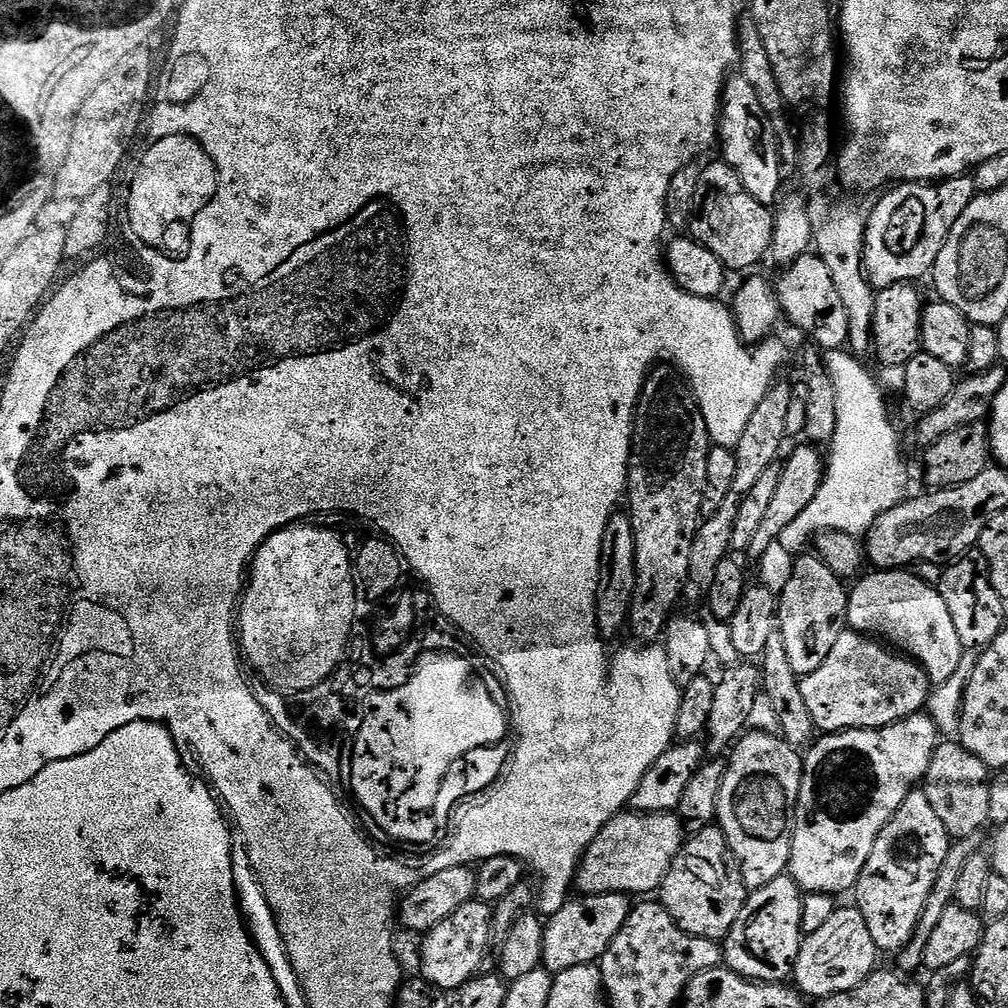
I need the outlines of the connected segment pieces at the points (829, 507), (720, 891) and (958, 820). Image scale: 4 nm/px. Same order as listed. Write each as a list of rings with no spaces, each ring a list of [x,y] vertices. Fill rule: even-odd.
[[[832,350],[826,356],[828,373],[838,398],[840,476],[825,475],[822,504],[824,500],[823,527],[827,531],[859,537],[862,530],[871,528],[878,517],[905,499],[908,468],[900,457],[900,442],[888,417],[884,392],[879,382],[855,359],[859,360],[848,350]]]
[[[713,826],[693,832],[690,838],[685,839],[683,848],[660,883],[658,900],[672,921],[686,934],[720,942],[734,922],[738,922],[738,914],[742,914],[749,891],[740,876],[724,831],[719,826]]]
[[[944,742],[937,743],[934,754],[930,758],[930,766],[928,772],[922,781],[922,791],[926,794],[926,798],[930,798],[930,806],[934,806],[934,810],[938,813],[938,818],[942,818],[942,826],[946,826],[949,837],[959,838],[962,836],[975,836],[981,830],[980,827],[985,827],[988,824],[988,815],[990,814],[990,790],[988,789],[990,783],[990,770],[983,764],[978,757],[970,754],[966,749],[960,745],[959,742],[952,742],[952,744],[944,744]]]

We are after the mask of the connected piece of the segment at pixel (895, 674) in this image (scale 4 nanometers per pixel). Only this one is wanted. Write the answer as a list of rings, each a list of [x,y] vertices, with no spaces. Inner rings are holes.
[[[846,630],[838,638],[838,642],[834,642],[834,650],[826,654],[826,662],[822,662],[818,670],[801,679],[800,693],[803,701],[806,702],[806,707],[810,709],[812,720],[821,733],[831,734],[861,728],[879,730],[905,720],[907,716],[923,713],[930,695],[930,681],[915,660],[889,650],[879,639]]]

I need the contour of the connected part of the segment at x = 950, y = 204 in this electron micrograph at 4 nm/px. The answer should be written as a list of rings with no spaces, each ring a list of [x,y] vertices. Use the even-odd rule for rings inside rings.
[[[968,174],[939,182],[900,182],[884,194],[872,213],[867,213],[864,225],[864,273],[876,290],[920,282],[923,276],[925,279],[938,262],[954,222],[962,218],[962,210],[978,195]]]

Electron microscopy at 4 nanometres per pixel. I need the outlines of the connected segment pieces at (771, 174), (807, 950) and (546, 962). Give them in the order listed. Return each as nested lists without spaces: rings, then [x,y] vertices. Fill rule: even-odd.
[[[739,74],[729,75],[724,81],[724,93],[720,95],[720,118],[718,121],[718,149],[723,163],[729,164],[738,174],[746,194],[758,198],[758,202],[772,206],[781,199],[780,152],[776,149],[776,135],[766,118],[766,110],[758,103],[758,94]]]
[[[837,907],[836,913],[816,933],[803,937],[794,969],[795,987],[808,998],[854,990],[854,986],[866,980],[877,967],[876,956],[878,957],[876,943],[874,938],[870,938],[866,918],[862,918],[859,908]]]
[[[623,892],[602,894],[601,896],[581,895],[580,900],[569,899],[567,904],[558,910],[558,914],[547,917],[544,925],[542,942],[543,967],[555,974],[570,970],[570,966],[596,964],[602,954],[614,942],[614,934],[626,926],[626,918],[632,913],[633,905]]]

